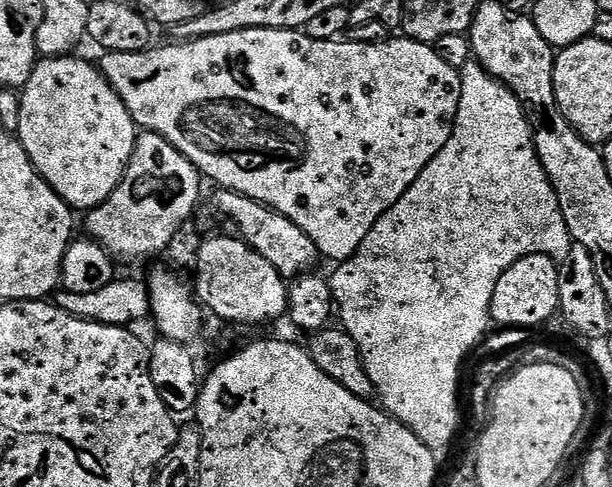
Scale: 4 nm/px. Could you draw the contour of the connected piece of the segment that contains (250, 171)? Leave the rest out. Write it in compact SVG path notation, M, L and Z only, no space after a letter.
M250 28L249 30L237 30L233 34L217 34L216 36L206 36L200 40L188 40L186 42L170 42L164 48L158 46L152 47L146 52L130 52L129 54L121 54L120 52L108 52L102 58L103 61L98 61L97 67L103 73L104 78L107 79L112 86L115 87L115 92L123 99L125 106L129 110L129 114L135 119L136 125L140 129L148 132L159 132L163 135L169 143L177 148L189 160L189 162L196 165L202 172L202 175L212 180L215 184L220 184L218 187L223 190L230 190L232 192L239 192L242 196L253 198L257 202L267 205L272 208L274 212L280 212L289 217L293 222L297 222L297 226L301 226L301 230L305 230L305 234L309 234L309 238L313 238L313 242L317 242L319 247L320 257L327 256L334 262L342 262L350 260L356 252L362 248L367 241L368 236L375 230L375 224L386 212L402 198L406 192L411 189L413 182L425 170L425 166L429 166L429 162L436 154L443 149L449 142L451 137L451 130L455 127L455 115L459 109L461 102L461 78L459 77L460 69L449 66L449 62L445 62L445 58L439 56L438 51L432 45L422 44L416 40L409 40L406 38L389 38L380 44L361 44L358 42L350 42L351 44L339 44L338 39L333 40L314 40L312 36L307 35L306 31L296 30L294 28Z

